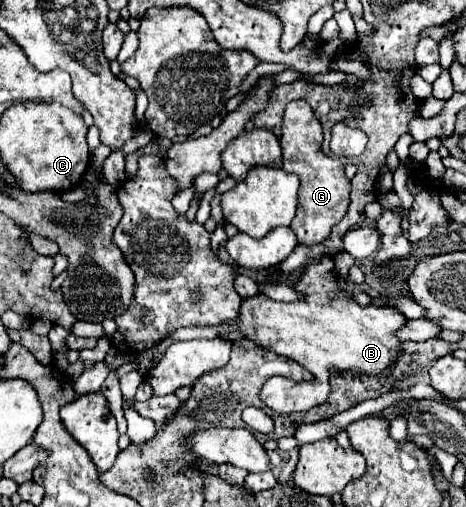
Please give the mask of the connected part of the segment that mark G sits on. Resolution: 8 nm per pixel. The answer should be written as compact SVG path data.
M294 100L286 106L284 110L284 122L282 122L282 136L280 136L280 144L282 144L282 170L284 172L294 172L300 178L300 192L298 192L298 210L296 216L290 224L290 228L294 230L298 244L300 246L316 246L320 242L324 242L330 236L332 226L346 214L348 210L348 202L350 202L350 180L344 176L344 164L326 156L322 152L322 126L318 122L318 118L314 116L312 108L308 102L304 100Z

